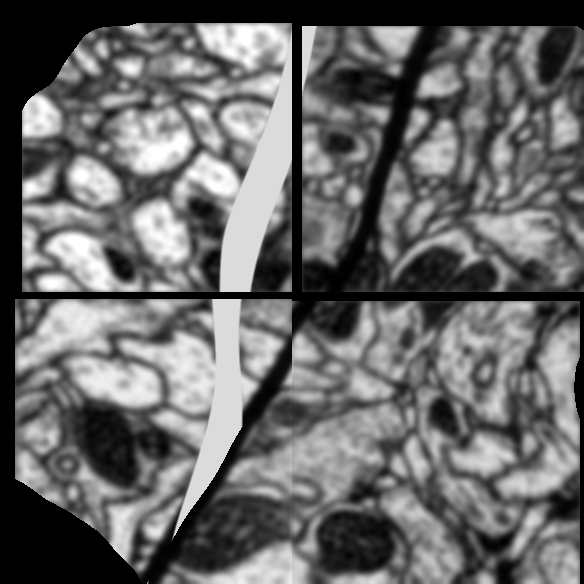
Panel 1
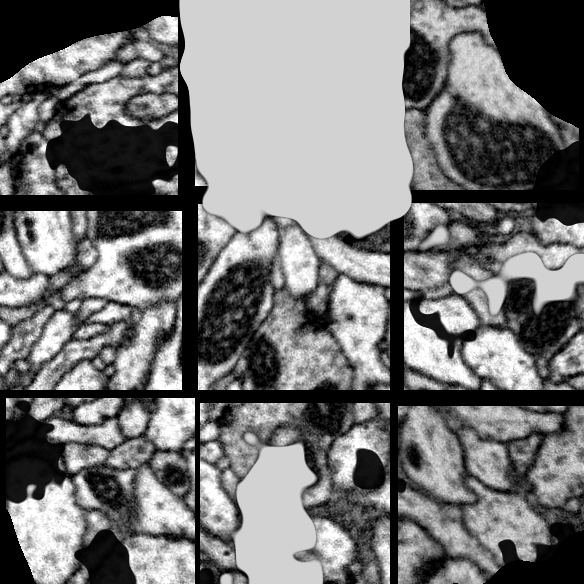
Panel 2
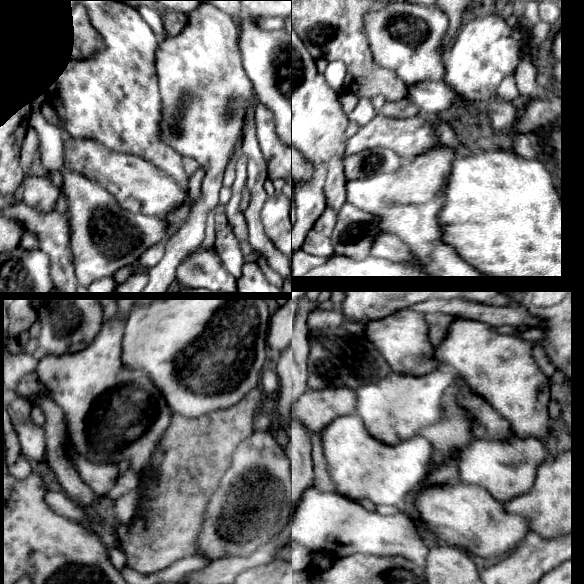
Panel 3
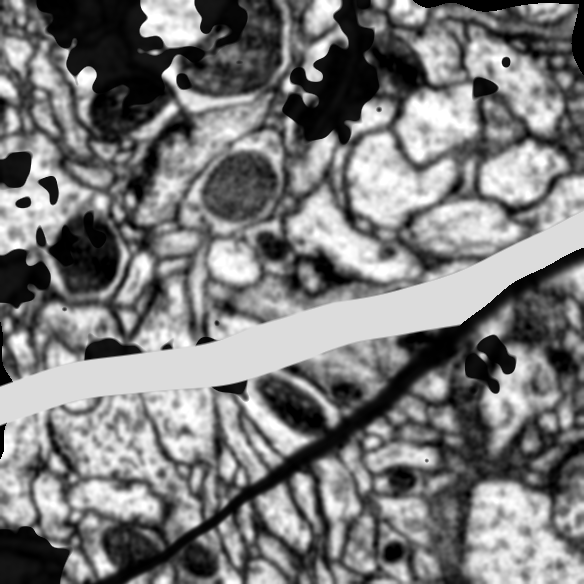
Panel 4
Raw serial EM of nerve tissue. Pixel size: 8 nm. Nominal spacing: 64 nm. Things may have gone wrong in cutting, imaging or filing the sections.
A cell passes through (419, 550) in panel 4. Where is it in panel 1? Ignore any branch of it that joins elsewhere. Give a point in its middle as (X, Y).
(357, 46)

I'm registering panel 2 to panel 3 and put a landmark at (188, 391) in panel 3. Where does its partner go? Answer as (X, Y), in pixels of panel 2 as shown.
(439, 123)

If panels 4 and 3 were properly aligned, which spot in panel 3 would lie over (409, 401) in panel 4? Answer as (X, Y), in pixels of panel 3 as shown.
(387, 80)

